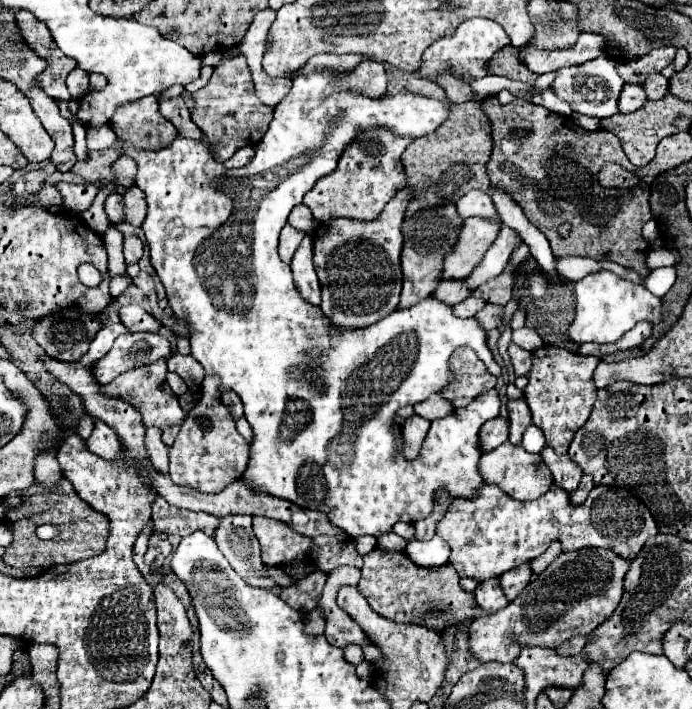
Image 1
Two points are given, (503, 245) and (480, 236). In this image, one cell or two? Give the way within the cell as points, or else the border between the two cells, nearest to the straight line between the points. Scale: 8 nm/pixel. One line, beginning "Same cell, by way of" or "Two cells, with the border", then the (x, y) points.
Two cells, with the border (462, 281), (482, 261), (486, 250), (497, 238), (501, 225)

